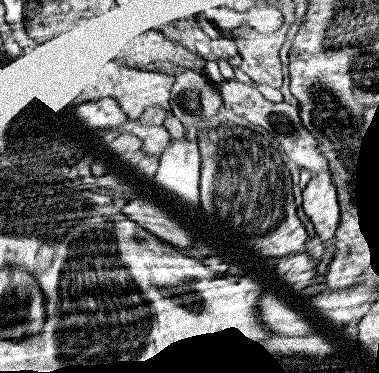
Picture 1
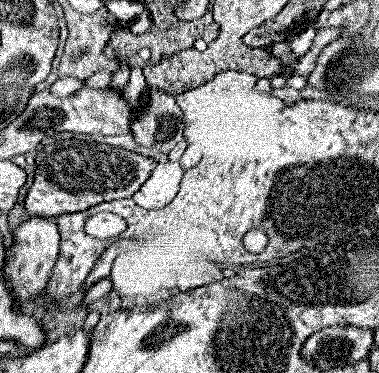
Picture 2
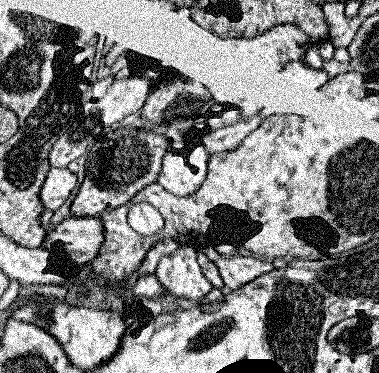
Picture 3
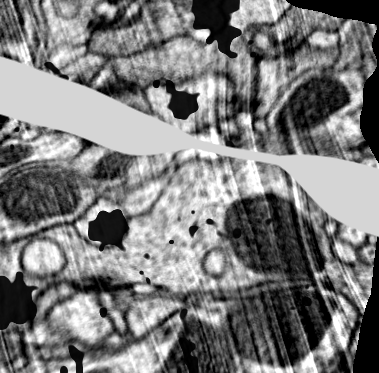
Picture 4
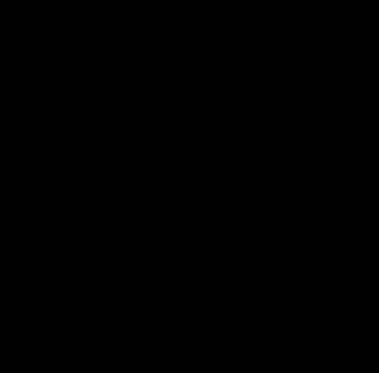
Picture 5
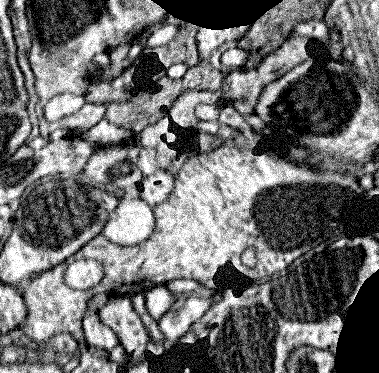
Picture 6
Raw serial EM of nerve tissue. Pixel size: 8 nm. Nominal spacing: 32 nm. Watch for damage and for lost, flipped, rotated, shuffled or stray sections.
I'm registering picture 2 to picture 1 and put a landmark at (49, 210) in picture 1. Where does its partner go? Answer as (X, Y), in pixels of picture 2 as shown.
(313, 282)

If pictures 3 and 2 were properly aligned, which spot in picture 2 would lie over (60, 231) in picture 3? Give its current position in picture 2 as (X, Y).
(15, 241)

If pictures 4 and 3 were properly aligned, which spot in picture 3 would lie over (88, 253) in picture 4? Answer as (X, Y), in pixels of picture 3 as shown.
(178, 207)

